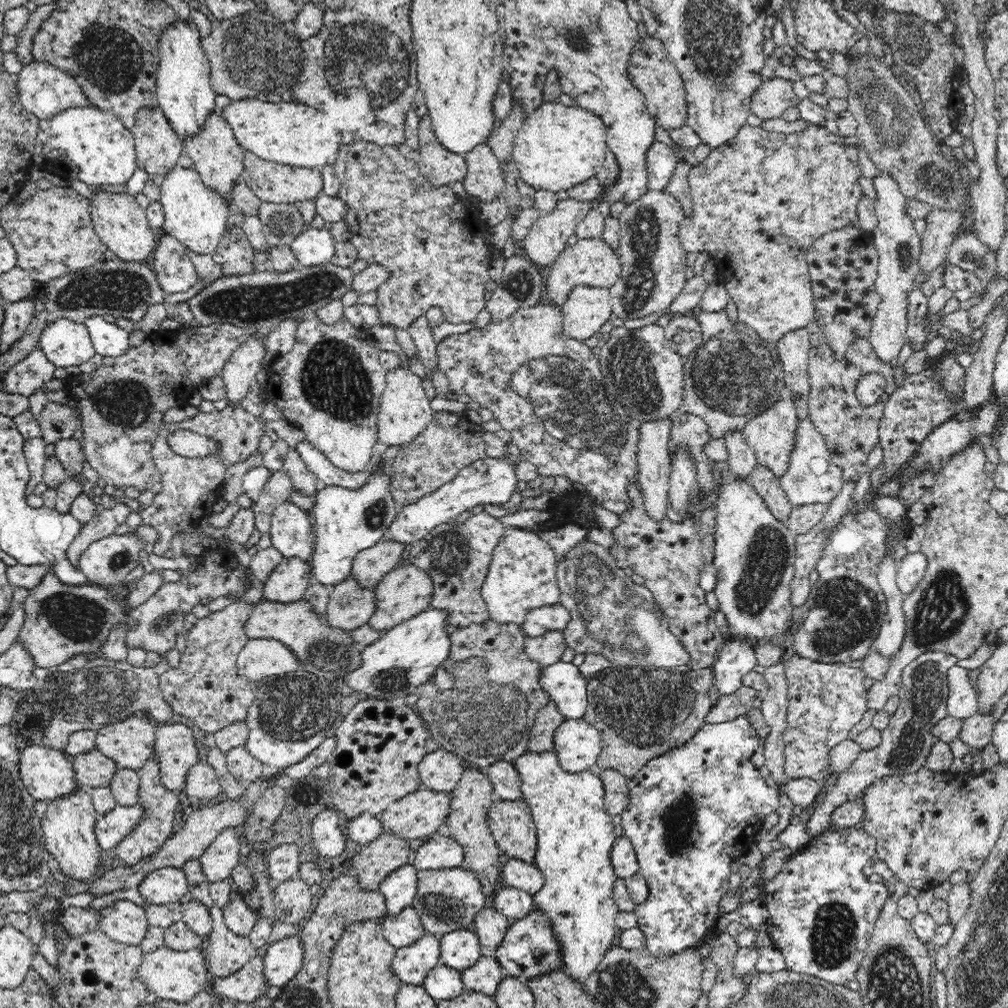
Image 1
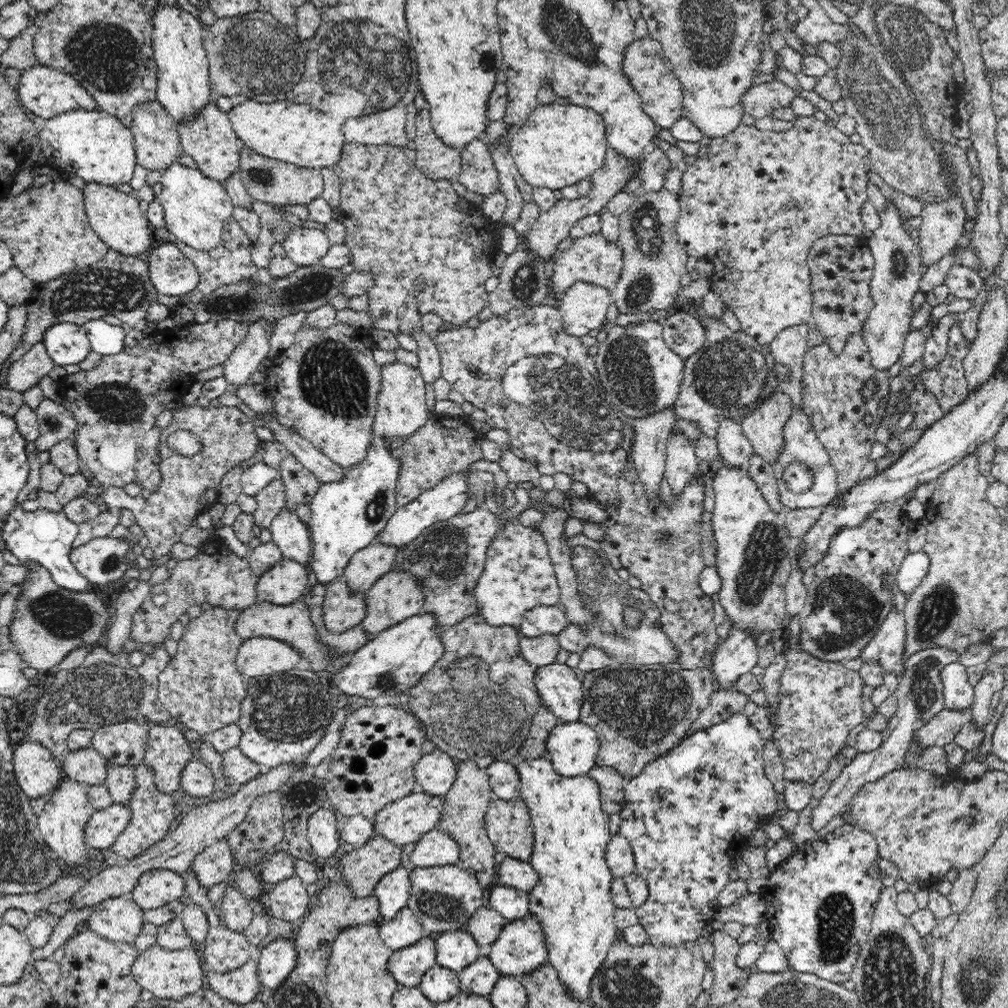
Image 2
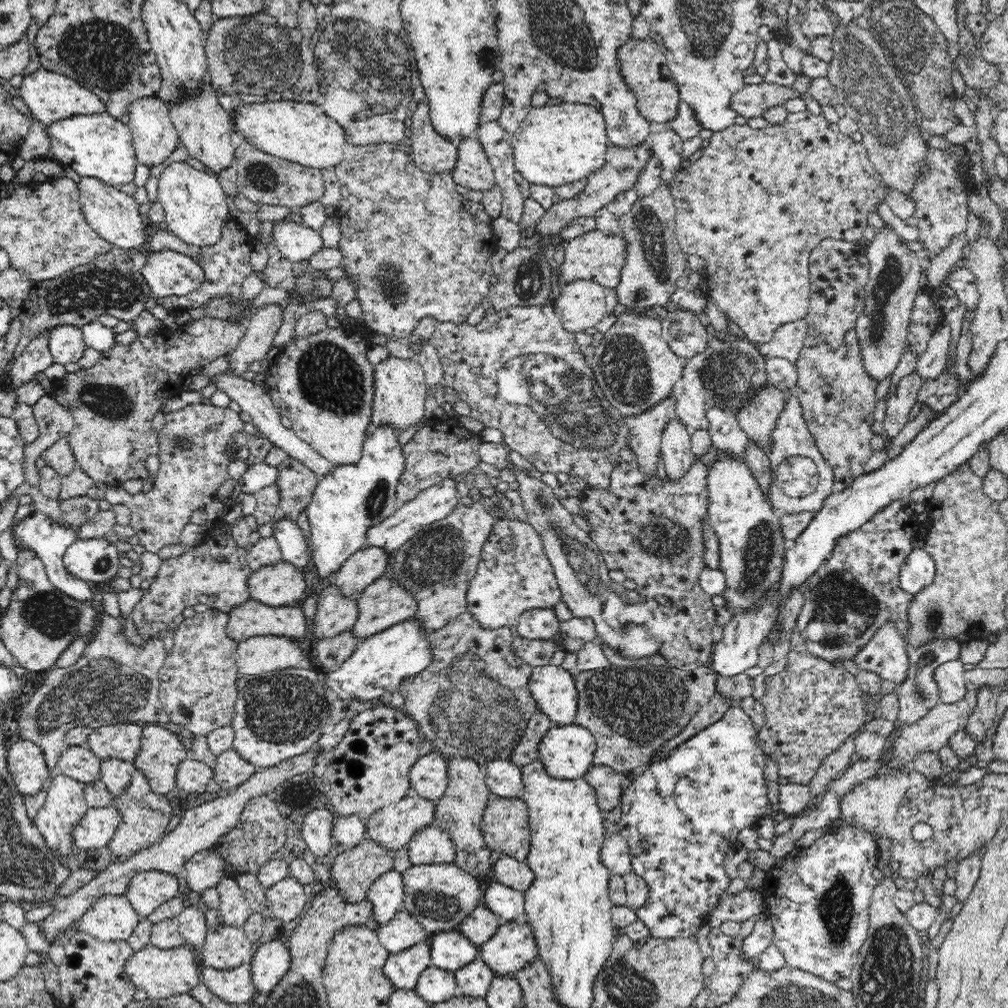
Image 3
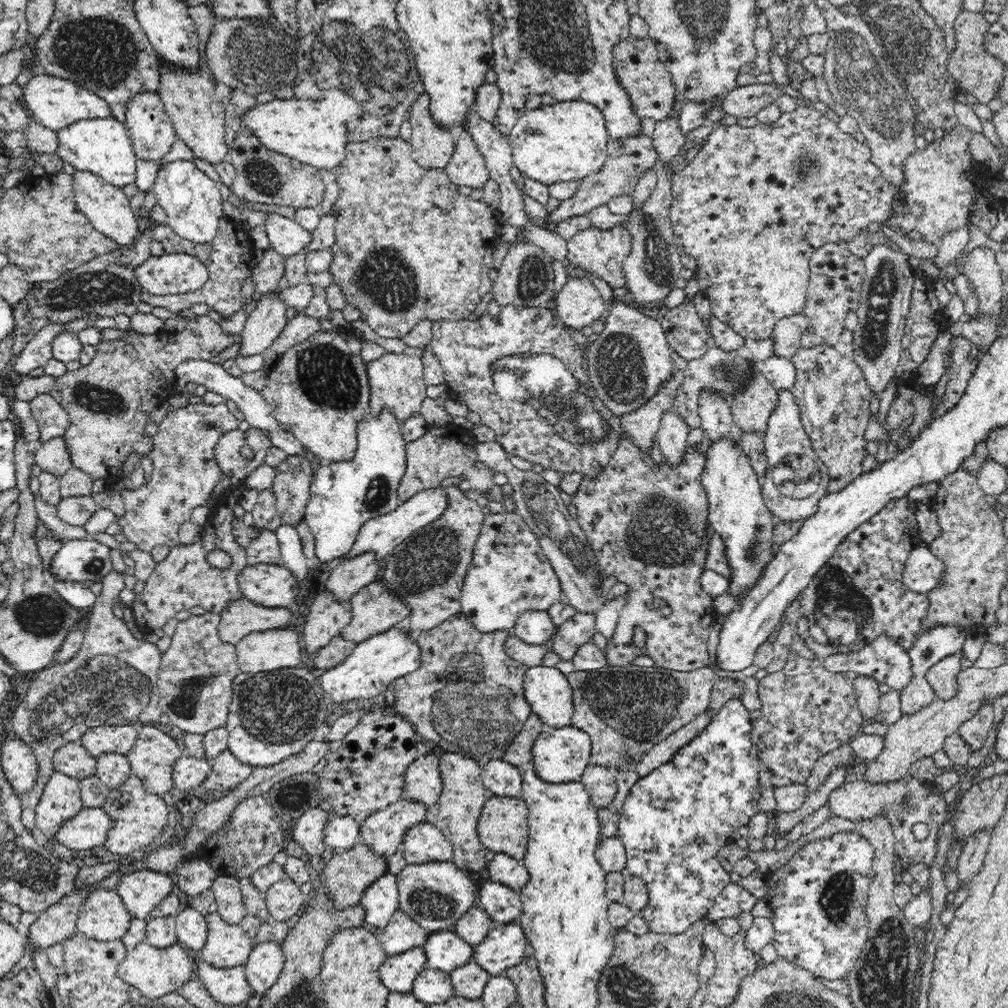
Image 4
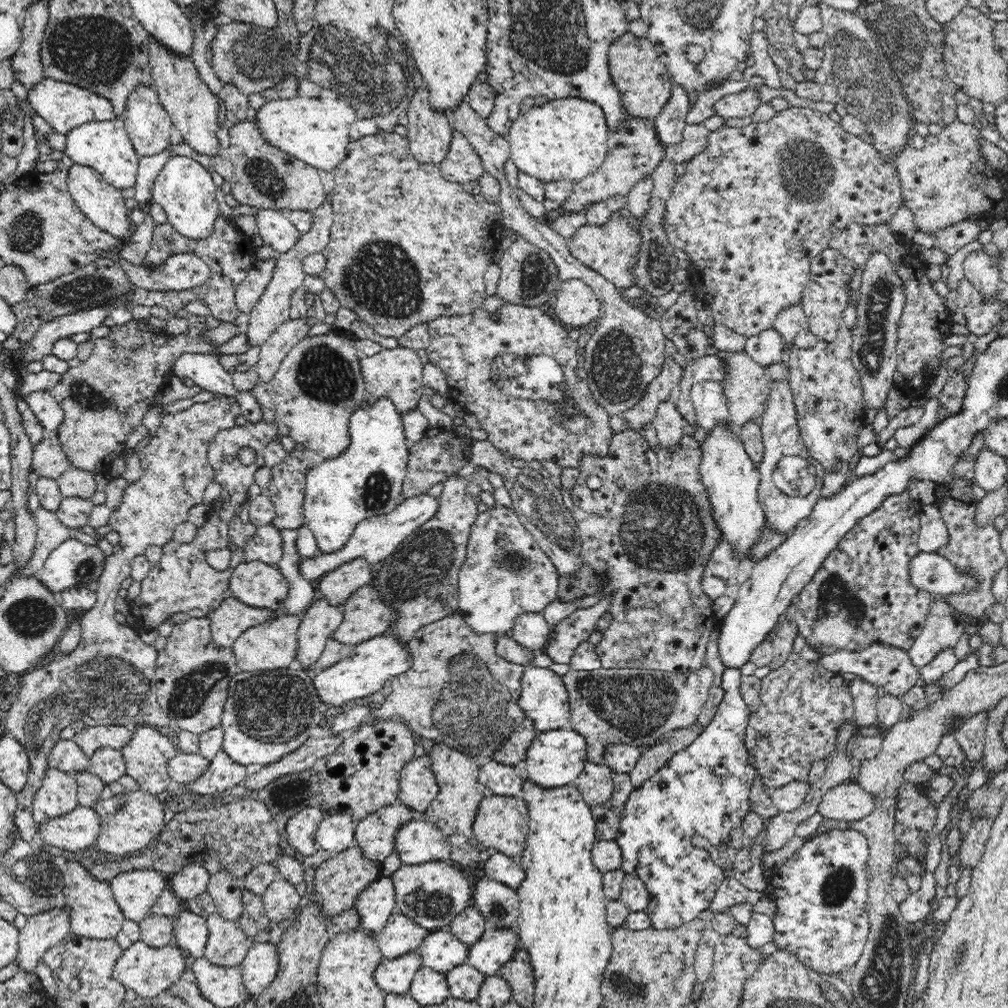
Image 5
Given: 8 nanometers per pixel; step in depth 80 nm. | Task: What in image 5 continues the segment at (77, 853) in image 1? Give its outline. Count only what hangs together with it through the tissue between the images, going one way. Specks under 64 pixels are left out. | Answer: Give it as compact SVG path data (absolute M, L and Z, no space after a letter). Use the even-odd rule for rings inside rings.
M49 768L33 798L33 819L40 826L80 806L76 779L71 774Z

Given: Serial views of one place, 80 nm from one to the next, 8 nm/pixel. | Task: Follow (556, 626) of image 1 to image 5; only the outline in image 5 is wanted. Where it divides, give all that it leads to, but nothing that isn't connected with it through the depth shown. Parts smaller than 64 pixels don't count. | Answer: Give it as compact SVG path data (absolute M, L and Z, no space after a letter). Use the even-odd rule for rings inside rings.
M529 612L522 614L515 621L509 636L516 639L516 642L524 648L540 652L549 642L553 628L545 620L542 612Z

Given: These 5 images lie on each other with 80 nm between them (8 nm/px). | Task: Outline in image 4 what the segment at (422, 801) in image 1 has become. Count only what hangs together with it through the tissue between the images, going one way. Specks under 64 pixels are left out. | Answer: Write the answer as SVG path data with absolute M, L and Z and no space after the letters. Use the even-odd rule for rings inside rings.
M400 799L398 802L372 813L360 825L361 842L366 843L376 854L391 857L396 850L401 848L406 833L413 826L427 822L427 810L423 802L412 799Z

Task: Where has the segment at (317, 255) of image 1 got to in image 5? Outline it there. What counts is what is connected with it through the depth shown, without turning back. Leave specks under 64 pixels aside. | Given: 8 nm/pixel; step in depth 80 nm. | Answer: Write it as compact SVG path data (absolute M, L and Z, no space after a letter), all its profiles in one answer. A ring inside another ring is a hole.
M264 209L256 216L258 234L264 244L271 246L279 254L288 252L304 236L296 229L287 214L274 209Z

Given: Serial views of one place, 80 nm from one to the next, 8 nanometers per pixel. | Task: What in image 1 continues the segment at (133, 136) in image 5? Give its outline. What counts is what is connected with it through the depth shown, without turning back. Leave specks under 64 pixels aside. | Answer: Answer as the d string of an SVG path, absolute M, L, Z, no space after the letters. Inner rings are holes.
M140 109L131 131L135 137L137 169L144 170L150 178L155 175L165 177L170 170L174 169L174 166L178 165L178 160L183 152L183 142L174 133L174 129L170 127L170 123L160 109Z

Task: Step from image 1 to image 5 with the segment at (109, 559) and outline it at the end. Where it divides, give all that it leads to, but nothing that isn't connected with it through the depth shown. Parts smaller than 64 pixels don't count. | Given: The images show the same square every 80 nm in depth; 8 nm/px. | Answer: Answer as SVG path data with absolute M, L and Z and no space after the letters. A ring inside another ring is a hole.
M65 540L55 548L38 573L39 581L50 591L60 593L68 586L87 586L98 581L105 569L104 552L97 544Z

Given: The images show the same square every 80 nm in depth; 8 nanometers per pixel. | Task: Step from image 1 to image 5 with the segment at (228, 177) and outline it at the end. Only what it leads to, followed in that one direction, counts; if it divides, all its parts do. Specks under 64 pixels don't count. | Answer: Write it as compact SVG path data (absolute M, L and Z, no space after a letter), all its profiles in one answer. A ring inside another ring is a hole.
M149 36L149 59L153 70L154 89L176 130L182 135L183 142L192 147L196 153L210 159L224 154L225 150L218 141L218 129L221 127L218 121L220 100L202 80L193 60L190 57L170 53L152 36Z

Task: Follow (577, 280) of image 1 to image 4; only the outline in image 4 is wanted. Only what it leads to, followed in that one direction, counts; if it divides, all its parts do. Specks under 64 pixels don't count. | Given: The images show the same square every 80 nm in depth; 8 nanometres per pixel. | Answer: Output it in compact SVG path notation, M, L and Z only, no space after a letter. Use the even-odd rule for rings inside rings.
M592 226L589 229L580 231L566 242L566 261L568 269L574 272L578 269L586 276L594 276L604 280L612 289L623 288L625 284L622 270L623 260L630 254L631 250L630 232L624 226L615 226L610 230L600 230Z

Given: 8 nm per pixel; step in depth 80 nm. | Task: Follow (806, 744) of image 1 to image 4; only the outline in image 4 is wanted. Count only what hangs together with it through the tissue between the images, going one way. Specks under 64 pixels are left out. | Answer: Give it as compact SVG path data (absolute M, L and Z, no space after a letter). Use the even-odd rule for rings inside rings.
M792 652L783 670L767 674L760 680L758 695L762 704L761 715L752 723L751 737L762 759L762 767L772 774L771 781L775 787L805 784L820 757L840 748L866 724L858 707L853 682L844 672L828 671L822 659L810 660Z

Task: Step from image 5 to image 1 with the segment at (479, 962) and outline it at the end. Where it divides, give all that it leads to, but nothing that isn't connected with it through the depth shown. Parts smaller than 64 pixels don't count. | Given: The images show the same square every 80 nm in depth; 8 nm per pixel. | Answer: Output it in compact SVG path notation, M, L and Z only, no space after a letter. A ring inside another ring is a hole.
M536 908L525 918L511 922L505 939L496 949L495 957L507 976L518 977L525 982L565 968L563 948L553 931L550 917Z

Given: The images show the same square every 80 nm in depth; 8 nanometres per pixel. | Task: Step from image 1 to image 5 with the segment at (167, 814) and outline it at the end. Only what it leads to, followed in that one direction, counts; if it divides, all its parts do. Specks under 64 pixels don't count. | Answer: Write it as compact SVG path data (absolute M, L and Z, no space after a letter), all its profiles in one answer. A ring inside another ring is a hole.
M129 775L105 785L95 809L101 815L101 833L95 844L98 849L115 856L126 857L131 852L150 846L166 824L164 806L158 801L158 797L143 791L136 780Z

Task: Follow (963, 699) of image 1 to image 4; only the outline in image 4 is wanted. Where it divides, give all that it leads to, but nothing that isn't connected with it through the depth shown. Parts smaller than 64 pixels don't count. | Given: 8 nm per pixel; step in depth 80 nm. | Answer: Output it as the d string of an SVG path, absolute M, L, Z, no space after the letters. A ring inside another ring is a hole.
M960 655L944 658L942 662L930 668L927 672L928 683L932 685L935 696L939 700L952 700L958 696L960 683L958 683L958 673L961 669Z

